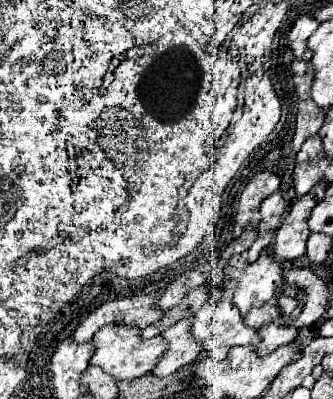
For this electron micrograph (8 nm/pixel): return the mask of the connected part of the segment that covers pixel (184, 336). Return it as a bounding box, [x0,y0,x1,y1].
[152,319,202,377]

